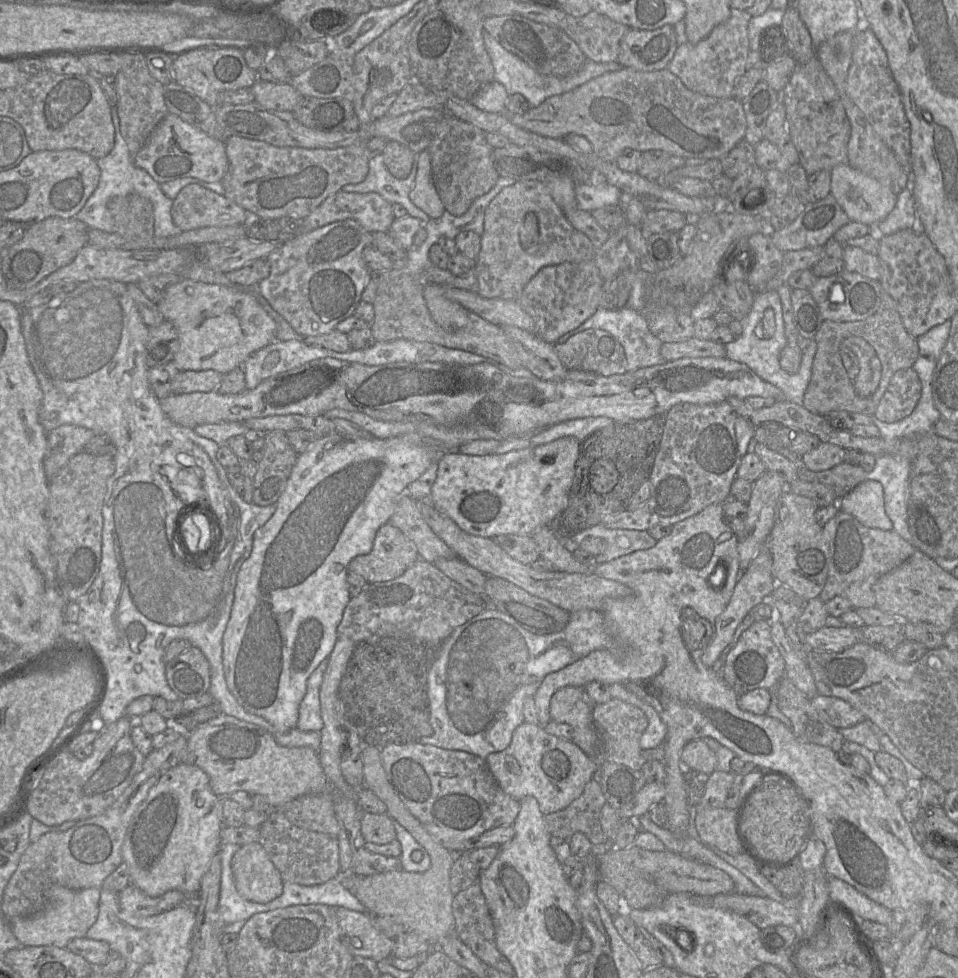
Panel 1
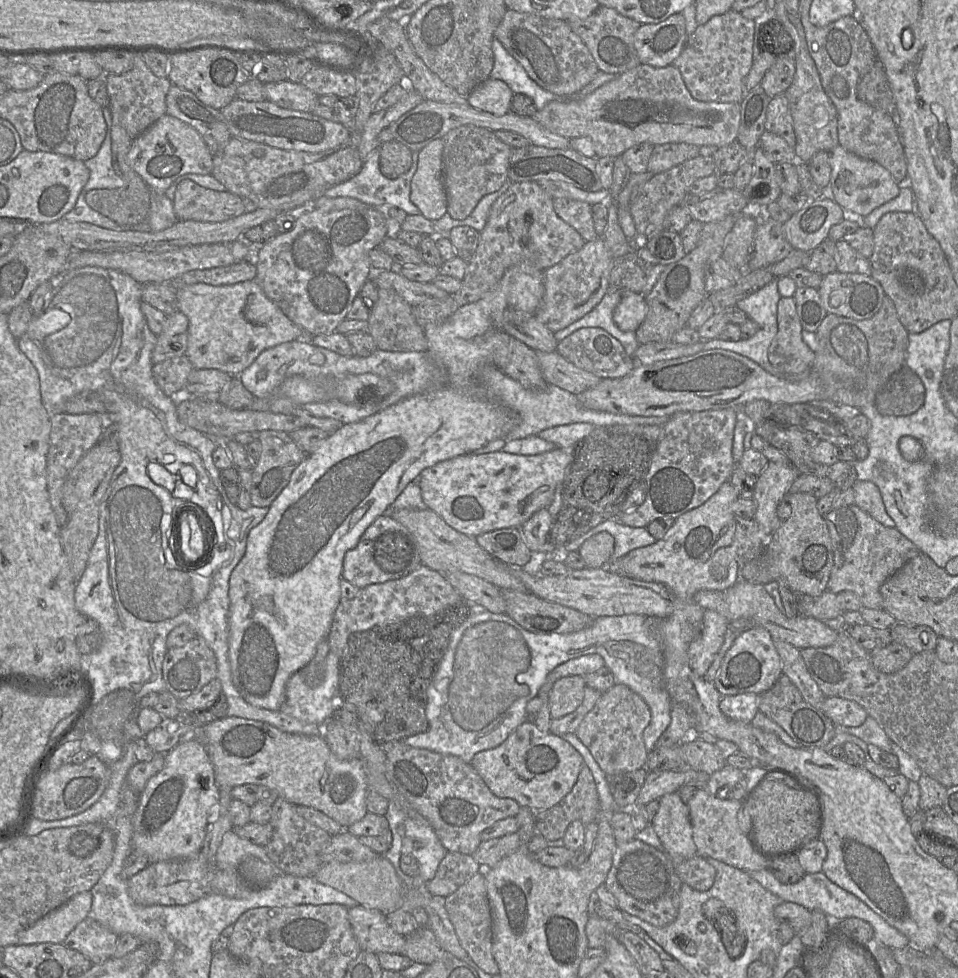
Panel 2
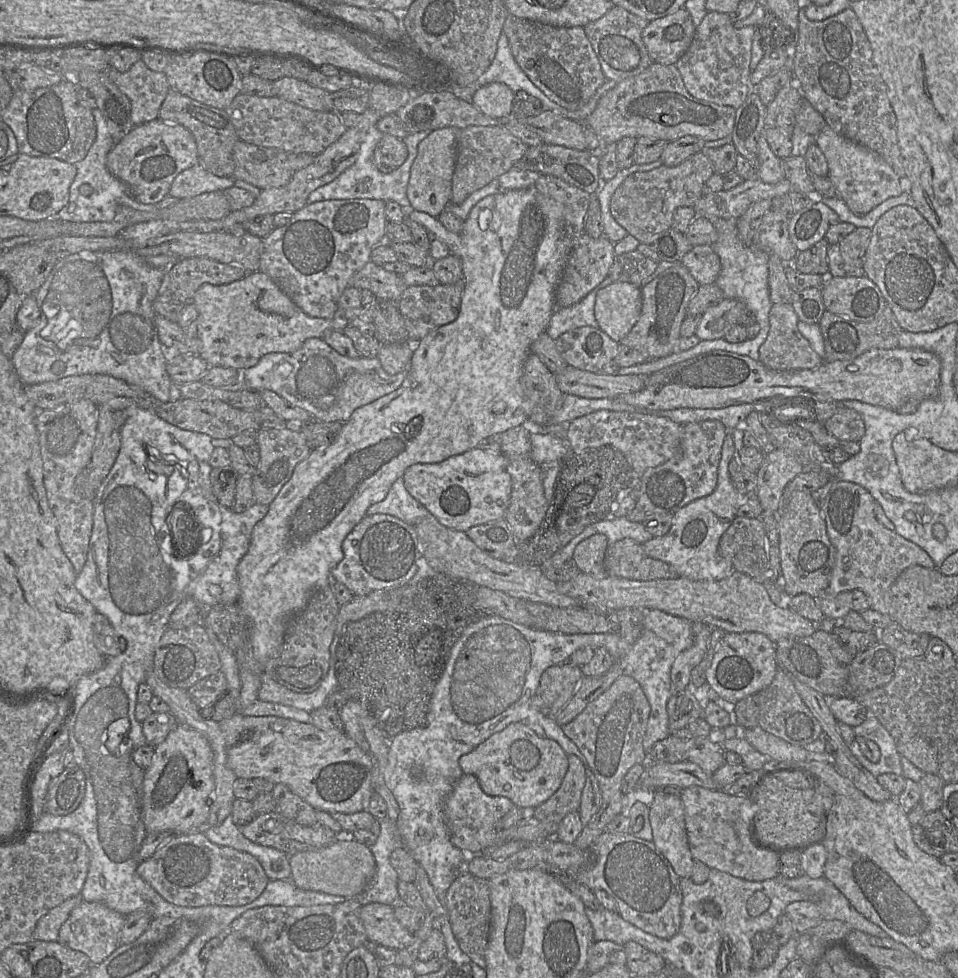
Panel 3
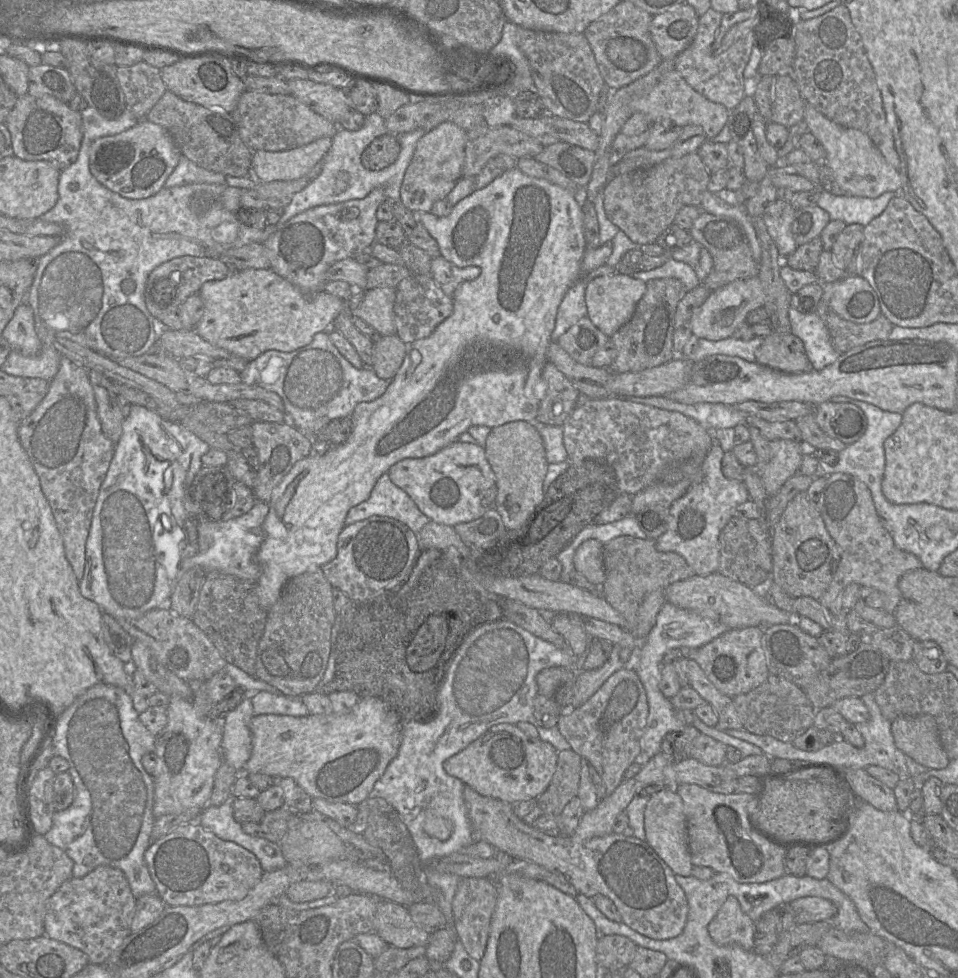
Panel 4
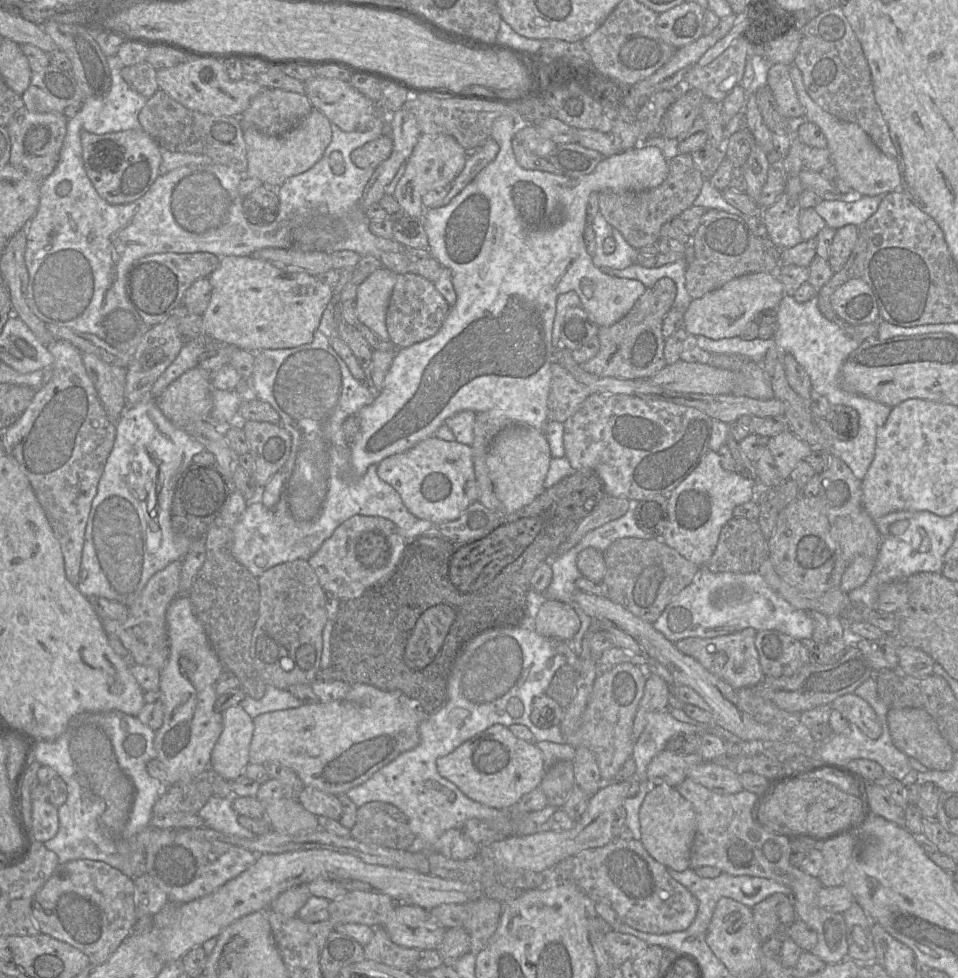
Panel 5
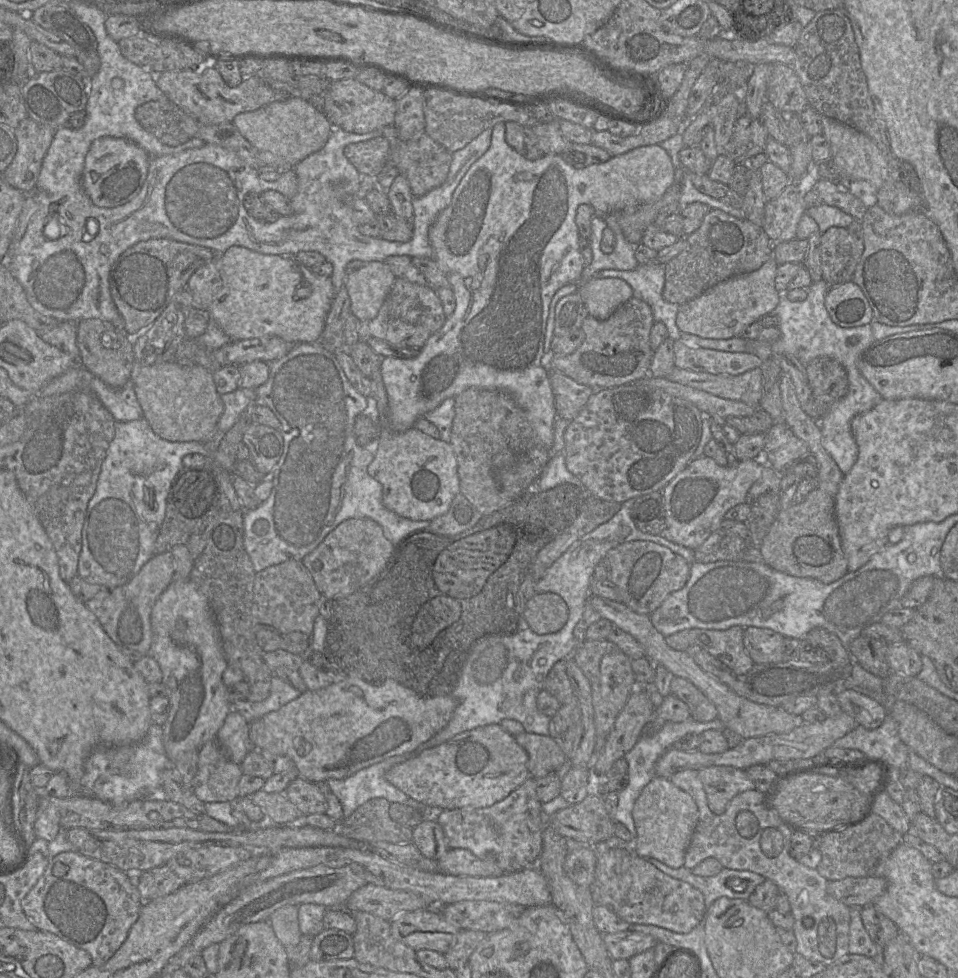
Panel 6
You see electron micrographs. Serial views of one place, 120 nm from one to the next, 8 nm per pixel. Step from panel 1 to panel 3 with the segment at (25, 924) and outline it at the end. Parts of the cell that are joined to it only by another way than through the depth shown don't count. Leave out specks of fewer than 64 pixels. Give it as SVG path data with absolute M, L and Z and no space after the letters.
M79 894L51 909L36 924L32 939L48 942L57 941L61 926L68 919L72 910L82 901L83 898Z

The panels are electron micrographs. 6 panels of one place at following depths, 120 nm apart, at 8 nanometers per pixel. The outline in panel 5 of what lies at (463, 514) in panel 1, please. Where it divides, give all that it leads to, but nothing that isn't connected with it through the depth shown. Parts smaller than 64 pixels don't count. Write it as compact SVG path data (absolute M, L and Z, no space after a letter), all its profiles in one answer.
M436 436L419 442L406 452L383 459L377 465L377 474L381 480L391 485L398 492L403 504L411 514L432 522L434 526L455 520L479 497L471 446L457 441L445 441Z

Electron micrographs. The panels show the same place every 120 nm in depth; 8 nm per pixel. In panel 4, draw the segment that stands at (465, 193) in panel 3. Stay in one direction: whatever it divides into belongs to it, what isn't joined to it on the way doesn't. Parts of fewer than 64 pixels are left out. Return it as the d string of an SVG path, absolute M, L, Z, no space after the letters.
M482 124L466 133L462 175L465 177L477 175L495 156L505 154L516 159L524 156L535 157L544 149L536 139L510 125L489 127L487 124Z

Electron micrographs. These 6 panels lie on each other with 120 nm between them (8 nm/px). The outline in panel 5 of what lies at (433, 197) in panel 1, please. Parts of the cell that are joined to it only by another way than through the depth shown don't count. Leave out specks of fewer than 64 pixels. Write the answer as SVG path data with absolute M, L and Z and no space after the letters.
M422 134L406 164L406 170L399 180L393 197L403 208L405 215L422 217L425 207L422 197L427 192L451 185L463 170L468 152L451 136Z

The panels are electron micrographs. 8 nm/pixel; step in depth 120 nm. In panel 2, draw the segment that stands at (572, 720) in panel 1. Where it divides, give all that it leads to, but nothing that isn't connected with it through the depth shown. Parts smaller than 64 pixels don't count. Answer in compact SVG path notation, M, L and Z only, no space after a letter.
M573 675L558 679L549 693L552 719L574 712L582 703L586 682L583 676Z

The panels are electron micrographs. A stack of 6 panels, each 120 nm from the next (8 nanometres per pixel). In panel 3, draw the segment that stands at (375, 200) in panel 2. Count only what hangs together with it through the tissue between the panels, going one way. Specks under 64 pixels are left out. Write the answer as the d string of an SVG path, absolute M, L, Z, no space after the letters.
M376 126L370 127L360 145L358 157L355 163L343 171L332 182L311 192L308 196L307 204L326 200L373 199L382 200L385 202L396 202L402 208L406 209L406 212L412 210L406 194L410 177L410 169L417 156L419 143L431 132L432 131L424 130L418 133L409 134L403 138L402 141L406 145L408 151L407 159L396 170L388 174L384 174L380 172L373 164L375 146L383 138L384 134Z

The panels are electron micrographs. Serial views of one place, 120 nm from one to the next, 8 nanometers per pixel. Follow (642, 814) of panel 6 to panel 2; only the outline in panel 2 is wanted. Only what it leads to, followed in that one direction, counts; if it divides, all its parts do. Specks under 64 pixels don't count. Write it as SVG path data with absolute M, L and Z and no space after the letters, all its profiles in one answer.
M677 792L663 795L652 826L662 844L662 849L672 860L689 859L697 855L692 838L690 813Z

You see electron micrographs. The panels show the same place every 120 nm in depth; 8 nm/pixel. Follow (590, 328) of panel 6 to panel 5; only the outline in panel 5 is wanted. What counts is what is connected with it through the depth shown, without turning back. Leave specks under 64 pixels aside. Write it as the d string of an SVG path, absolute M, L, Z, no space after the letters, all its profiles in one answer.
M661 278L652 287L646 288L622 319L611 326L599 327L599 351L592 359L580 364L581 367L600 377L650 379L667 365L664 358L666 338L662 334L662 323L665 314L673 307L676 294L676 284L670 278Z

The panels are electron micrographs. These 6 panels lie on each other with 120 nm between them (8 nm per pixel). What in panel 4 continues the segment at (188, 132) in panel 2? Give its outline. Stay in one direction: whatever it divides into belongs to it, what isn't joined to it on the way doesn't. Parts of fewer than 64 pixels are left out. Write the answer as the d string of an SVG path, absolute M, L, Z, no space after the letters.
M146 119L119 134L95 139L89 148L89 170L107 189L127 199L145 199L164 186L181 153L168 132Z

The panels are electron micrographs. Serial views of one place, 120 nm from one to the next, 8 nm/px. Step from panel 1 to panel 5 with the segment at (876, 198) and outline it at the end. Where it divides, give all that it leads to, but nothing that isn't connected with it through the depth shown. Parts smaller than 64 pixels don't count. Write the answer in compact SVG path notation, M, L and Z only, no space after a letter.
M789 66L789 74L799 101L804 108L804 118L816 124L826 137L830 163L834 165L840 178L852 190L863 196L887 195L890 192L898 192L900 175L897 160L883 154L860 126L840 120L816 104L807 93L802 74L796 66Z

